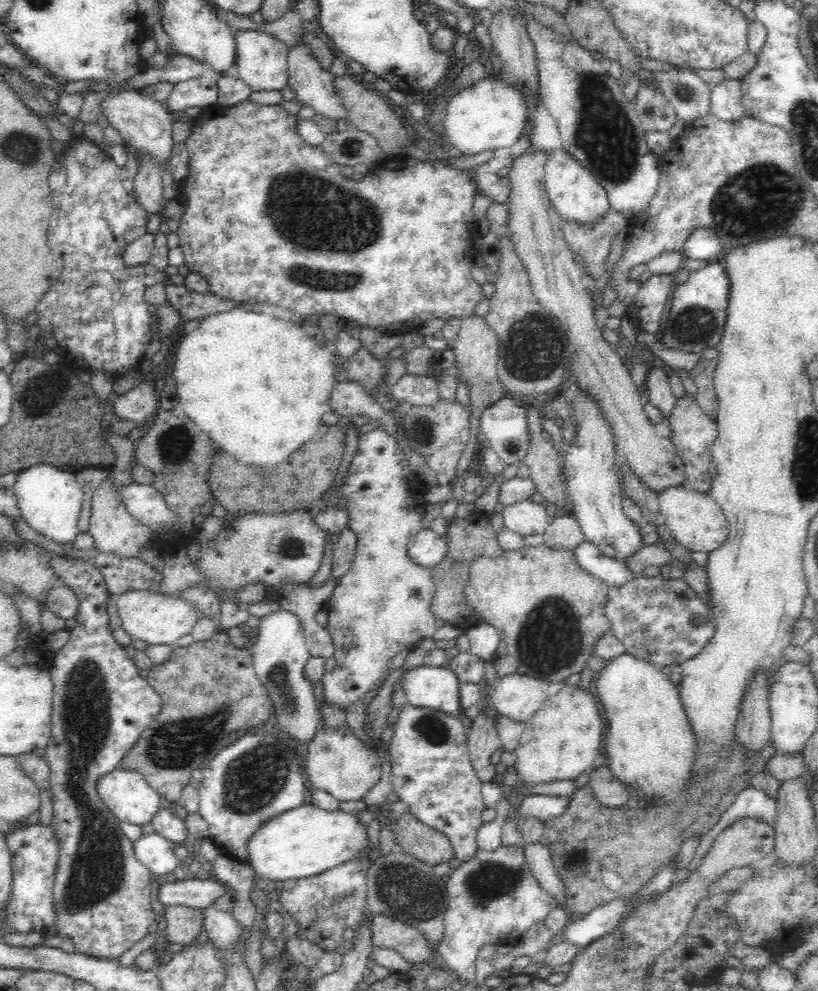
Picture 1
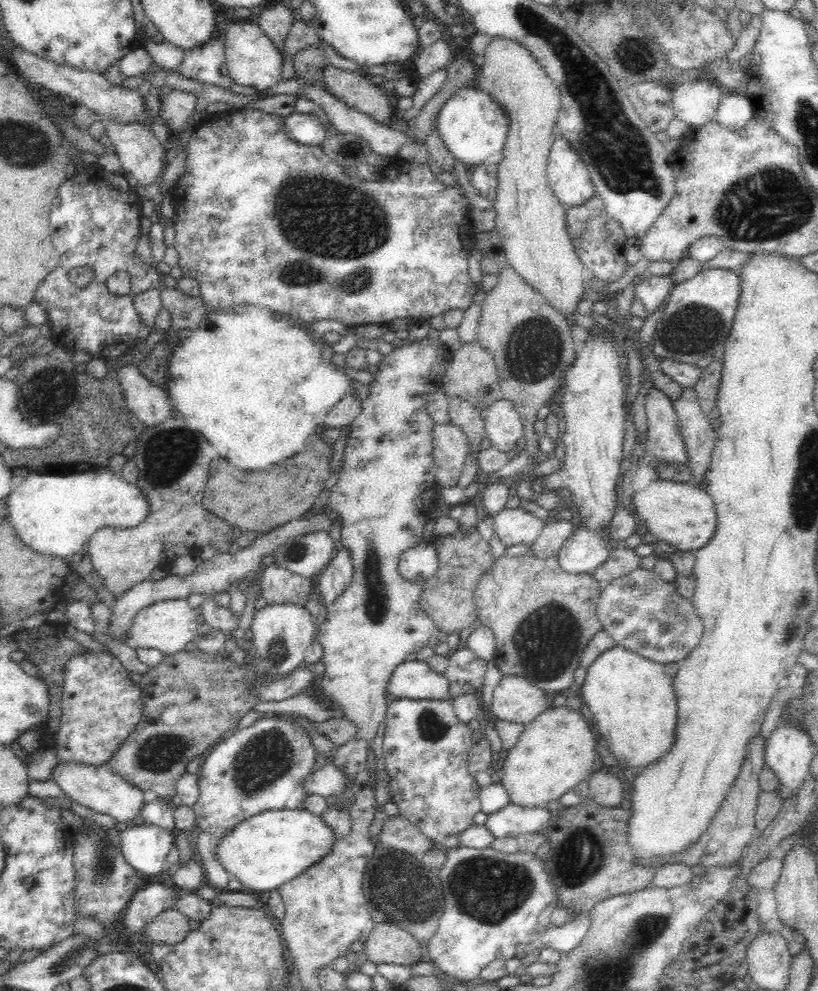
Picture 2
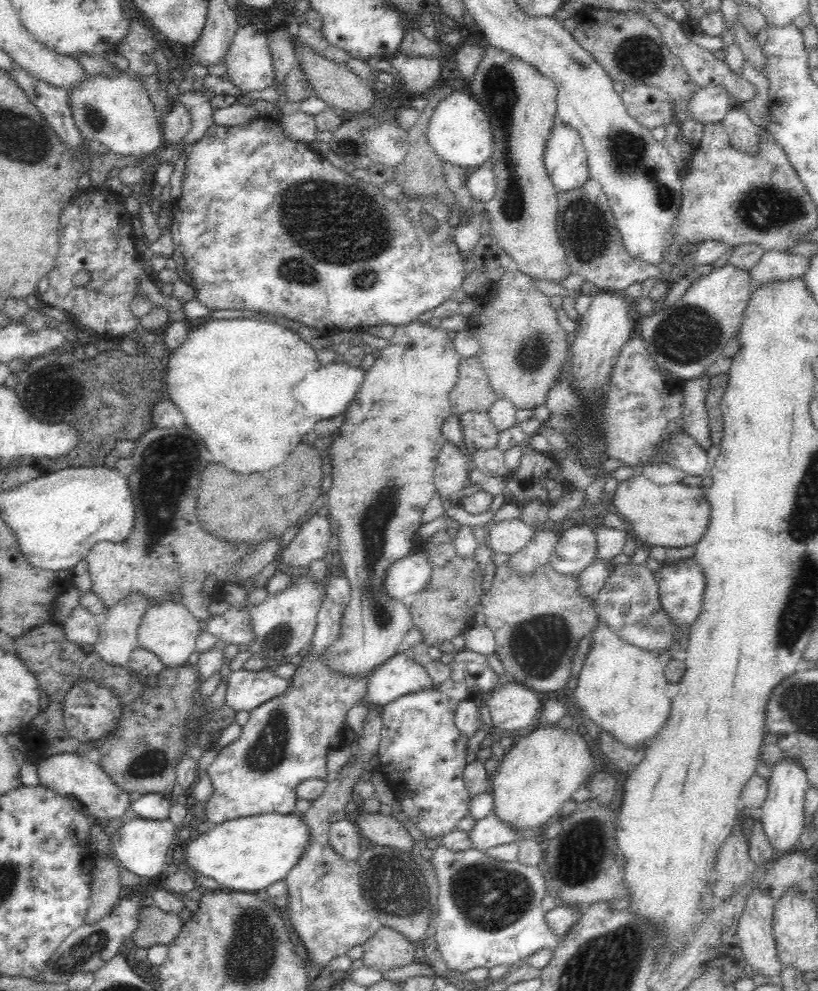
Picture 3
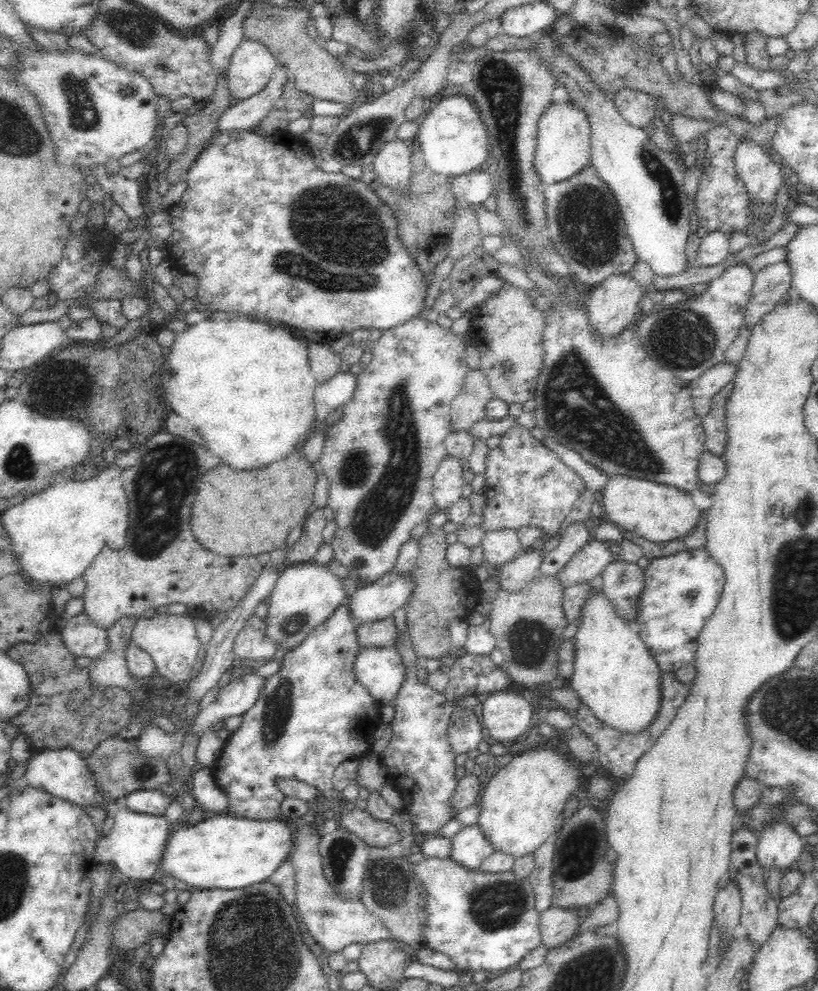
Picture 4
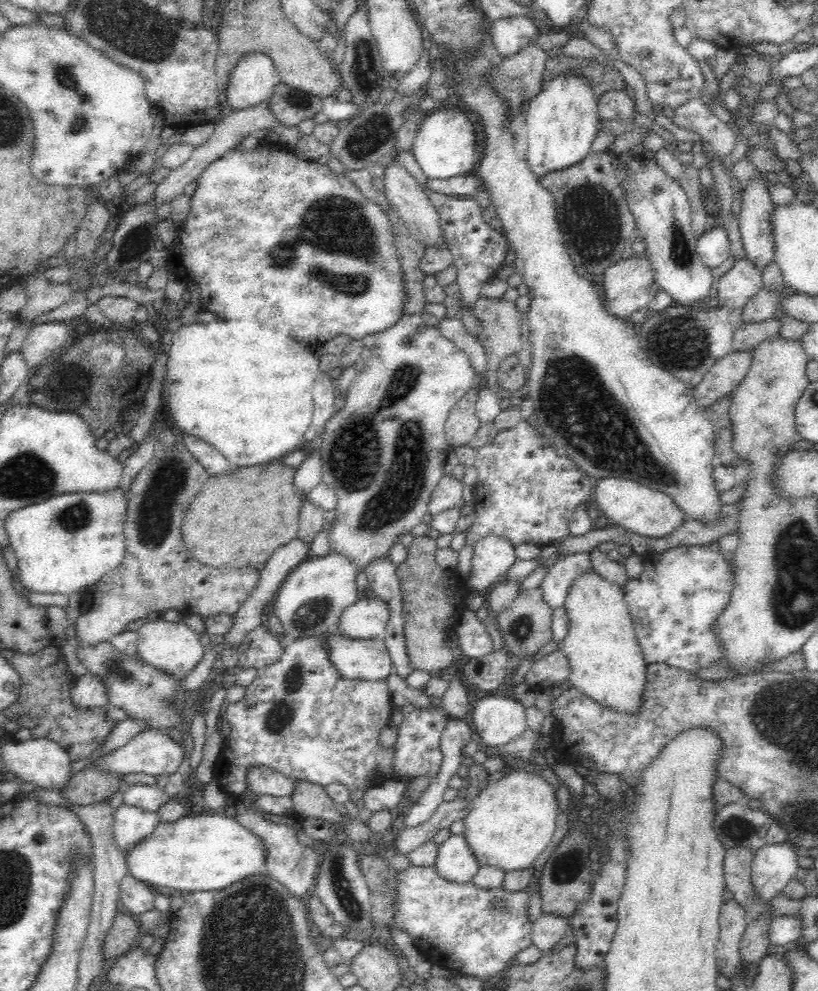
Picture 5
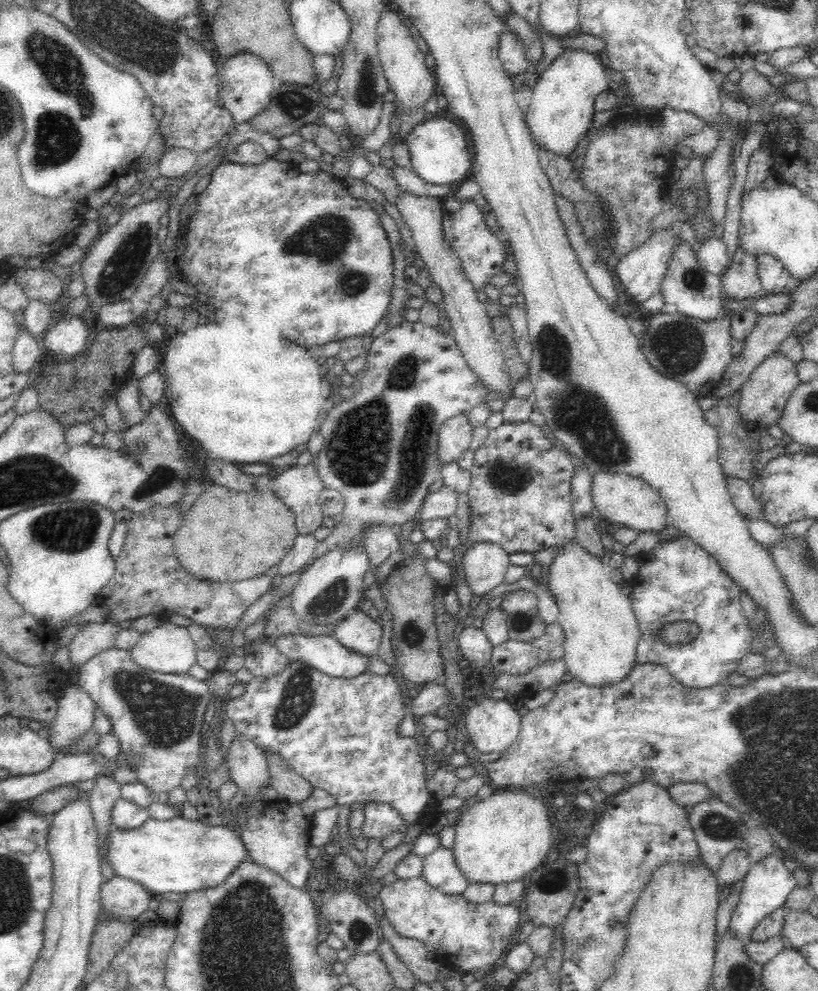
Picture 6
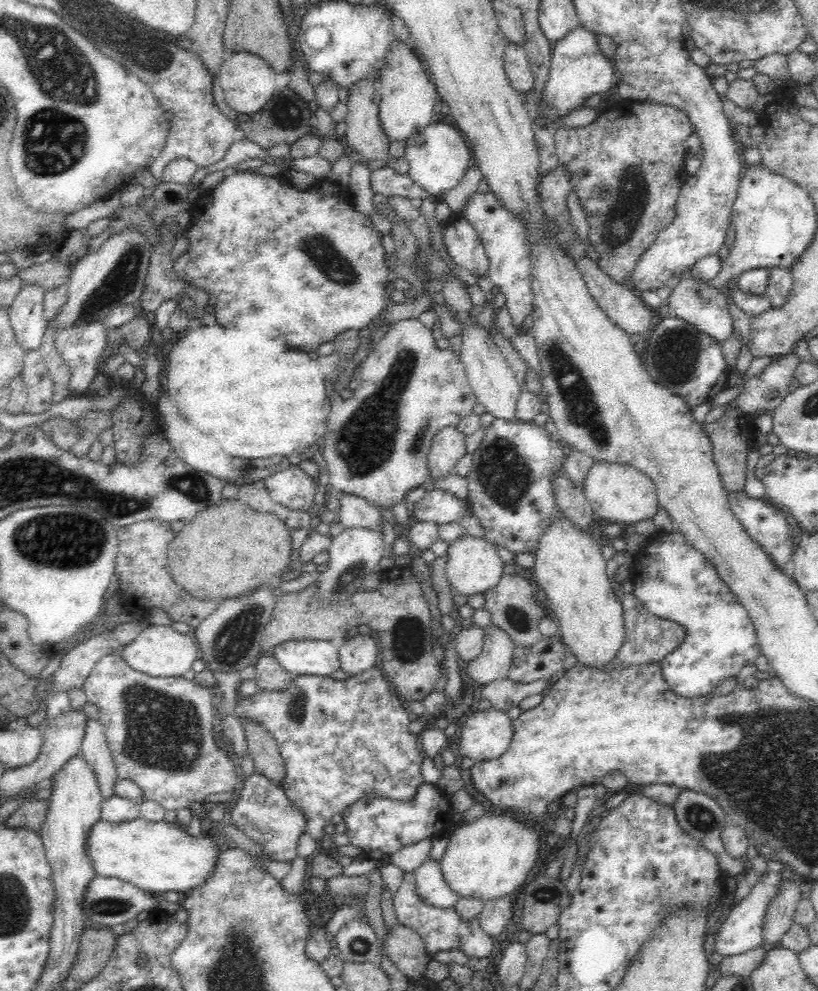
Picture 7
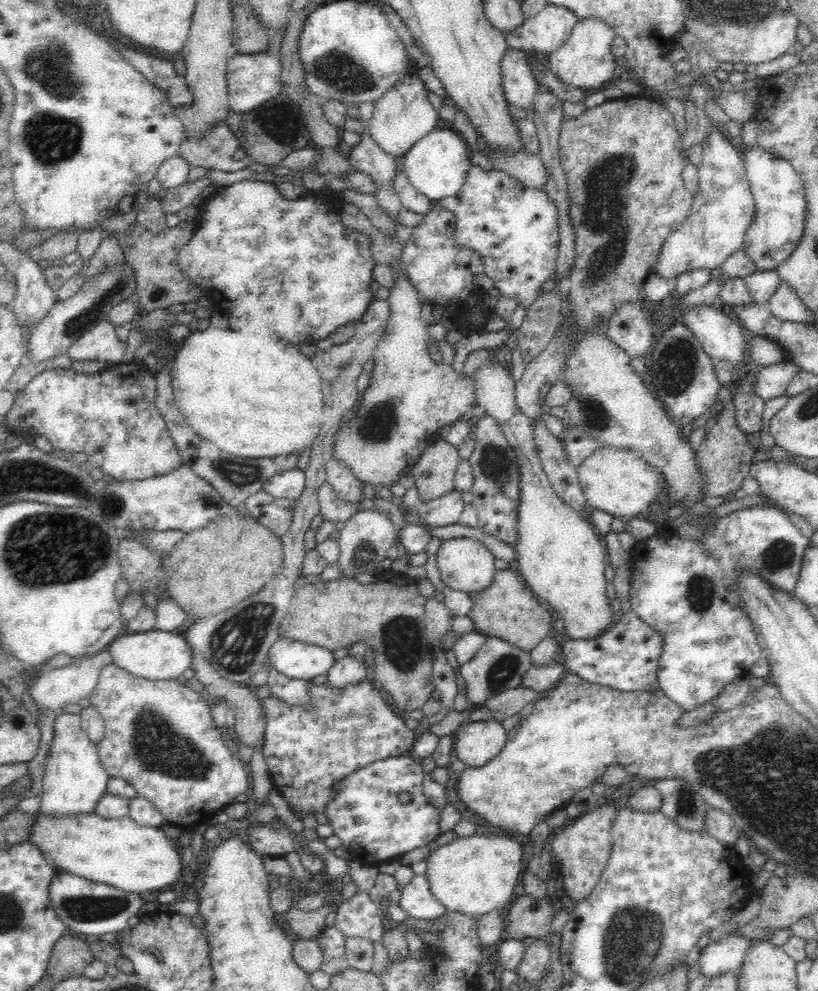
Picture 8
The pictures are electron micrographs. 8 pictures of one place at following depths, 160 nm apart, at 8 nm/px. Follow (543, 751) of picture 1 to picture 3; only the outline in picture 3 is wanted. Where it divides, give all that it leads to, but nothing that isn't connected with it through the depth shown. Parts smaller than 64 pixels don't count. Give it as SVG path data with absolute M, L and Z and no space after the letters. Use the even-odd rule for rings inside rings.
M539 723L537 729L519 735L512 748L503 756L497 772L490 778L490 792L494 797L492 813L498 816L498 820L518 831L547 828L548 820L560 812L562 804L572 799L572 794L580 786L586 785L593 770L590 748L576 727L560 729L556 725Z

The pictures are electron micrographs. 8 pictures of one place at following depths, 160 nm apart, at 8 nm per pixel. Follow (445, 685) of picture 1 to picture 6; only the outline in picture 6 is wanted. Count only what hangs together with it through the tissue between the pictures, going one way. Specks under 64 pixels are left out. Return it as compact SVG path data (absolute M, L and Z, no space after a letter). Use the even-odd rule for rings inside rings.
M282 635L274 645L278 652L288 657L290 663L304 663L328 676L349 679L366 672L370 657L358 655L343 647L335 635L308 636L308 635Z

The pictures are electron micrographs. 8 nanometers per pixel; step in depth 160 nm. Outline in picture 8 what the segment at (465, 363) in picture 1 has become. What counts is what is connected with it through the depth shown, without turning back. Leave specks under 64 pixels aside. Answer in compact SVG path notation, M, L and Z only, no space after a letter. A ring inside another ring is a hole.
M435 439L425 452L422 452L410 472L418 493L417 504L440 498L446 492L452 491L460 462L456 447L446 440Z

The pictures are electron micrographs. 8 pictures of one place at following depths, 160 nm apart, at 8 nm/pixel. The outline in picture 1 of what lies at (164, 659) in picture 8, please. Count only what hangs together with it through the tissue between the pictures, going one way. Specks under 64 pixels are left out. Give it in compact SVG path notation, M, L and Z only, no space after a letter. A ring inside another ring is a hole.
M136 589L115 596L115 601L121 626L130 635L130 638L143 640L148 645L175 646L182 636L192 632L192 628L199 619L193 606L182 597L171 597L162 593Z

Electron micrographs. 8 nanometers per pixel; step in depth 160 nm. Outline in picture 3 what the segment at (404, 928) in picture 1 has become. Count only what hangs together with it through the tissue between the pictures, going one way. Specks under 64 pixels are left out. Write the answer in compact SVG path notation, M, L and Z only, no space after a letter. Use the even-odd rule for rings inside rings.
M383 926L370 940L361 945L363 958L359 964L386 971L408 966L414 961L415 946L400 932Z

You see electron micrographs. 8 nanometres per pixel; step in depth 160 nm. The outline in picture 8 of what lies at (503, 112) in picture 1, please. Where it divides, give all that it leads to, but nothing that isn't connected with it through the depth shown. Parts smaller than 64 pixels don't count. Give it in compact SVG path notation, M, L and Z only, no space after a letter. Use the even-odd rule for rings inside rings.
M434 129L406 152L403 170L410 184L434 203L446 196L454 196L460 190L470 170L470 164L465 139L459 133L455 134L448 129Z

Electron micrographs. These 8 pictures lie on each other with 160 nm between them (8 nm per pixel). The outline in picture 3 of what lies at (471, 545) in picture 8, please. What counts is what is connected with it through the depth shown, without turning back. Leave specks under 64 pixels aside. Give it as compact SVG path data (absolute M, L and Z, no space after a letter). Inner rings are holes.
M518 517L490 526L486 544L493 553L514 555L523 550L534 537L537 528L521 522Z

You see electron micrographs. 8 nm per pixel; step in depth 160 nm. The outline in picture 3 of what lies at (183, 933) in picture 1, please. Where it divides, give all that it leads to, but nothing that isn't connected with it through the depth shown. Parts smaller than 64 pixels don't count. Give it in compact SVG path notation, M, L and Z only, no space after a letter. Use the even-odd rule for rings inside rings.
M146 906L137 914L137 928L132 932L134 945L149 949L154 945L168 945L182 929L183 921L177 914Z

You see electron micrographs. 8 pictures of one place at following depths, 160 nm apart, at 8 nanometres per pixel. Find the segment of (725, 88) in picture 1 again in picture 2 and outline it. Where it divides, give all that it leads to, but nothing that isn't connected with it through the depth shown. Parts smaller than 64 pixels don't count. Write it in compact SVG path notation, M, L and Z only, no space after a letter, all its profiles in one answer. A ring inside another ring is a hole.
M724 92L715 114L715 120L728 131L734 132L744 128L754 116L753 106L747 95Z

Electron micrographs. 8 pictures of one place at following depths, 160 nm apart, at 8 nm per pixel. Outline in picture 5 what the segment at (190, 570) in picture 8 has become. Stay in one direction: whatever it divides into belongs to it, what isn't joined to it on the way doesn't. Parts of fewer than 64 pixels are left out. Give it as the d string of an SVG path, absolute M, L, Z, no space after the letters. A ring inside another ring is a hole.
M275 461L240 468L230 476L210 476L182 522L181 536L188 553L210 567L257 567L278 548L298 539L302 499L294 492L294 472L294 468Z

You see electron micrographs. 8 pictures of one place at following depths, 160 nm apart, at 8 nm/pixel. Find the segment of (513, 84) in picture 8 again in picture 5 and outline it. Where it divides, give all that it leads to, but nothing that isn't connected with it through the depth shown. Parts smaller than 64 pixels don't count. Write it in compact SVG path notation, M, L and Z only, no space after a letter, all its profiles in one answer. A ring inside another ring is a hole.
M540 15L535 19L516 16L490 21L489 34L497 53L504 60L518 56L530 40L536 38L536 30L543 20L543 16Z

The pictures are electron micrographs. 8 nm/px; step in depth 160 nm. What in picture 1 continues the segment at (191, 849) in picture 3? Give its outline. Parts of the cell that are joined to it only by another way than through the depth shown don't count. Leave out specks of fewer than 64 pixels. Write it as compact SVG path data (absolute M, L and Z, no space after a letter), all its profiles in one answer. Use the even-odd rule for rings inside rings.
M308 801L262 822L246 842L244 862L251 866L256 876L273 881L277 885L286 880L315 876L358 854L366 844L366 829L350 812L343 812L341 809L332 812L324 811Z

